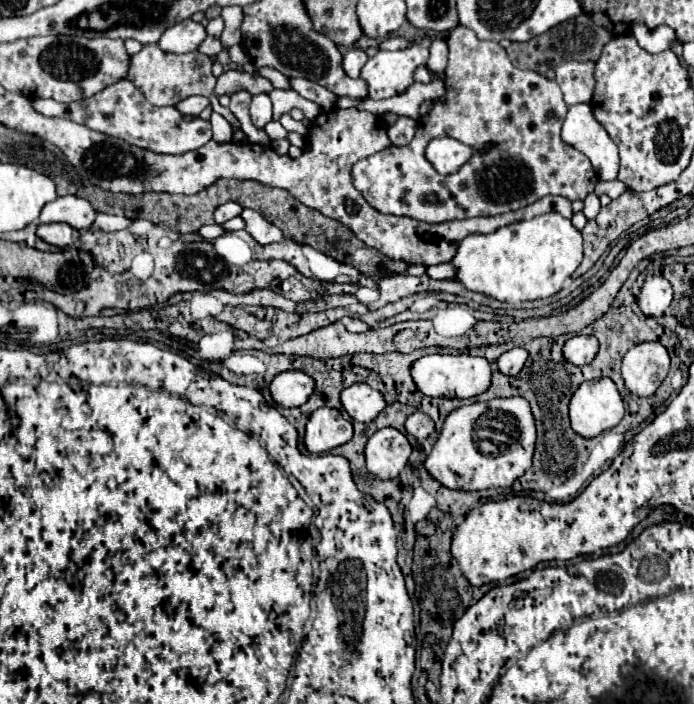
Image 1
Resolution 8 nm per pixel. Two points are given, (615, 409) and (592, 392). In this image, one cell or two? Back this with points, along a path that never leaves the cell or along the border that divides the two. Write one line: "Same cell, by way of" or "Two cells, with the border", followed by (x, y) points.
Same cell, by way of (606, 397)

